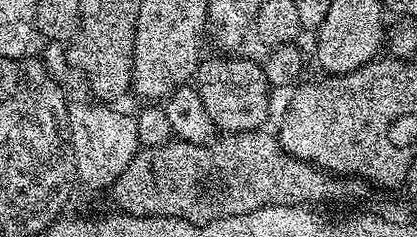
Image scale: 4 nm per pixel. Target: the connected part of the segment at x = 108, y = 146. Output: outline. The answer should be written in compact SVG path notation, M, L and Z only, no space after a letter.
M71 100L66 106L68 140L74 150L74 171L79 182L90 189L109 190L124 175L124 167L132 163L139 151L138 123L106 103Z

